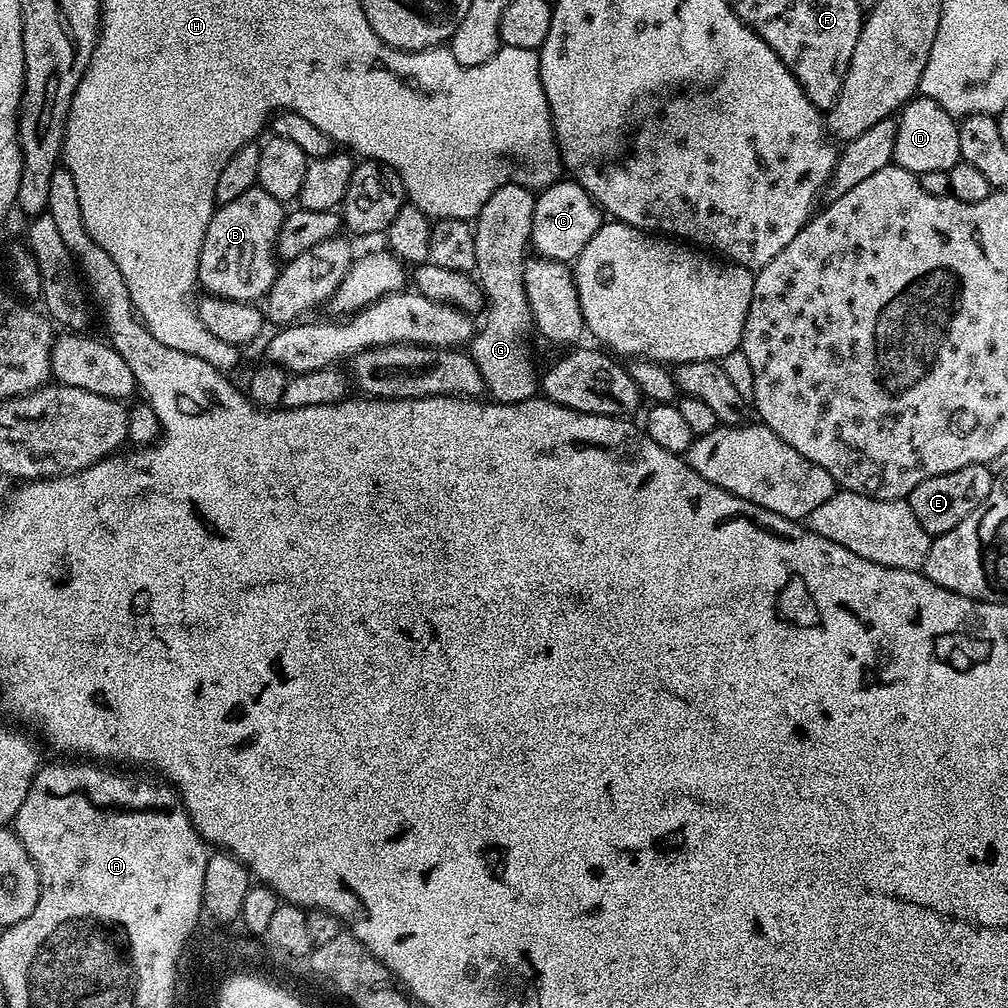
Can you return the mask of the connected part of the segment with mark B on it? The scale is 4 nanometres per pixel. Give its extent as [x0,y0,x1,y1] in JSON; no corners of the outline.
[198,186,286,302]

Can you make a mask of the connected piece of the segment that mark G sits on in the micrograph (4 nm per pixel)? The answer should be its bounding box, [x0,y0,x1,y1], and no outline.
[468,184,539,404]

